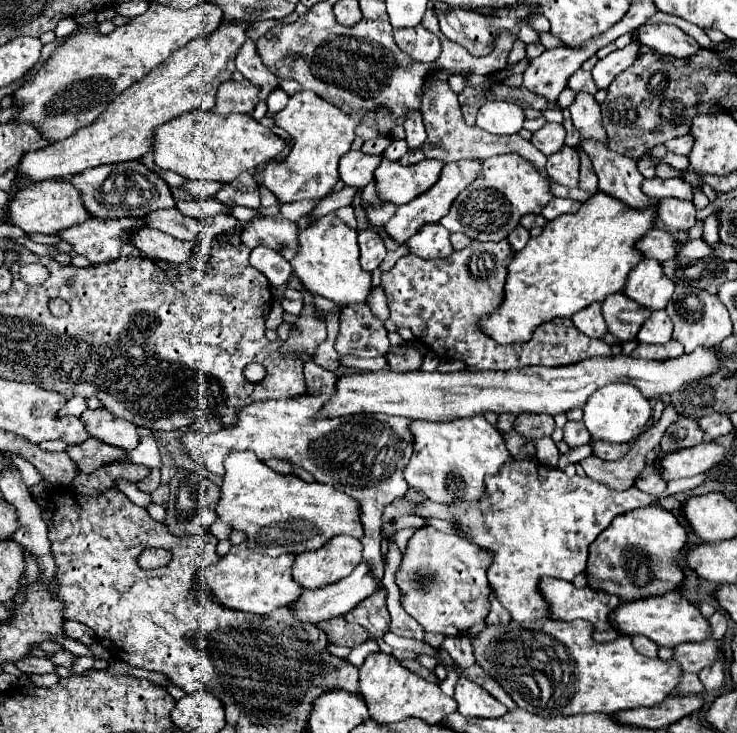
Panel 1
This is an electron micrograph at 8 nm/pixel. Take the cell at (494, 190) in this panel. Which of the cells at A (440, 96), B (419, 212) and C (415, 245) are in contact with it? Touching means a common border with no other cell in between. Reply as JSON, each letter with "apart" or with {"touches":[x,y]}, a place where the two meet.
{"A":{"touches":[524,158]},"B":{"touches":[460,191]},"C":{"touches":[444,228]}}

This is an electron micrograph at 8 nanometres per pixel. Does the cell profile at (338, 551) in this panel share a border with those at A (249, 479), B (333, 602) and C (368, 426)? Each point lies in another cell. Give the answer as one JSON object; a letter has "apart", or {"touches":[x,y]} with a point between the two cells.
{"A":{"touches":[329,540]},"B":{"touches":[336,581]},"C":{"touches":[362,549]}}

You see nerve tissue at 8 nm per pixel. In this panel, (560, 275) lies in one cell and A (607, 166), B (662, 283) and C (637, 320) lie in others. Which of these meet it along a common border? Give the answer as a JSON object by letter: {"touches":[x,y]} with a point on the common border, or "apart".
{"A":{"touches":[621,202]},"B":{"touches":[628,274]},"C":{"touches":[610,295]}}

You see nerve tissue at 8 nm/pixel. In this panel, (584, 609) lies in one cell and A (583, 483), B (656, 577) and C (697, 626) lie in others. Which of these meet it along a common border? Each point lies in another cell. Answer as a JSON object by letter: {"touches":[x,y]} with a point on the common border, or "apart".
{"A":{"touches":[542,596]},"B":{"touches":[605,592]},"C":{"touches":[610,621]}}

